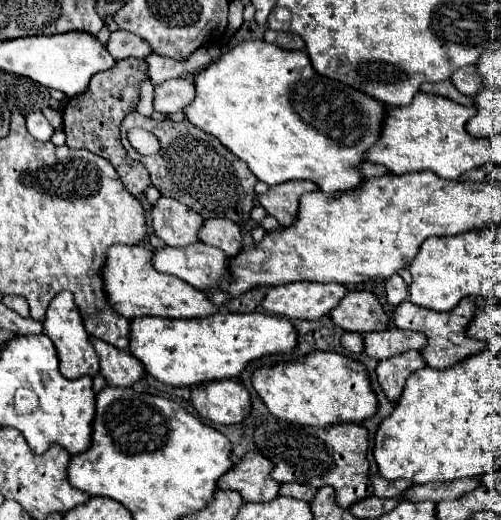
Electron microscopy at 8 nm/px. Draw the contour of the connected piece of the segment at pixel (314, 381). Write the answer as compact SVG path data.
M317 351L293 363L261 367L253 373L253 387L275 417L297 425L363 423L377 413L377 397L367 367L333 351Z

